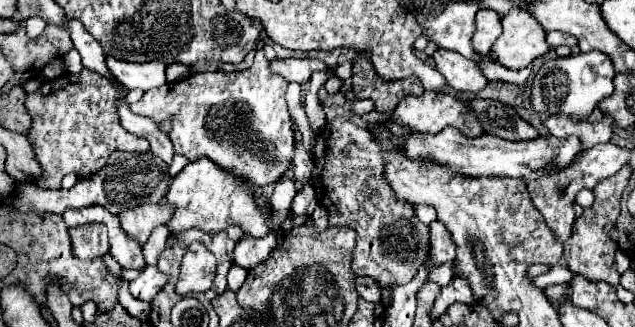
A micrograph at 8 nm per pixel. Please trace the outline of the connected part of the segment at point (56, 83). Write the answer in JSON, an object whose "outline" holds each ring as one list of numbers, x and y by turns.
{"outline":[[83,68,79,74,67,74,63,78,45,82,37,92,27,94,25,108,33,118,33,128,27,138,33,144,35,156,43,168,43,176,33,182,43,188,61,188,61,178,65,174,89,178,107,164,107,156,115,150,149,150,149,142,145,138,129,134,121,126,117,108,126,100,129,90,123,87,124,97,120,96,119,90,107,78]]}

